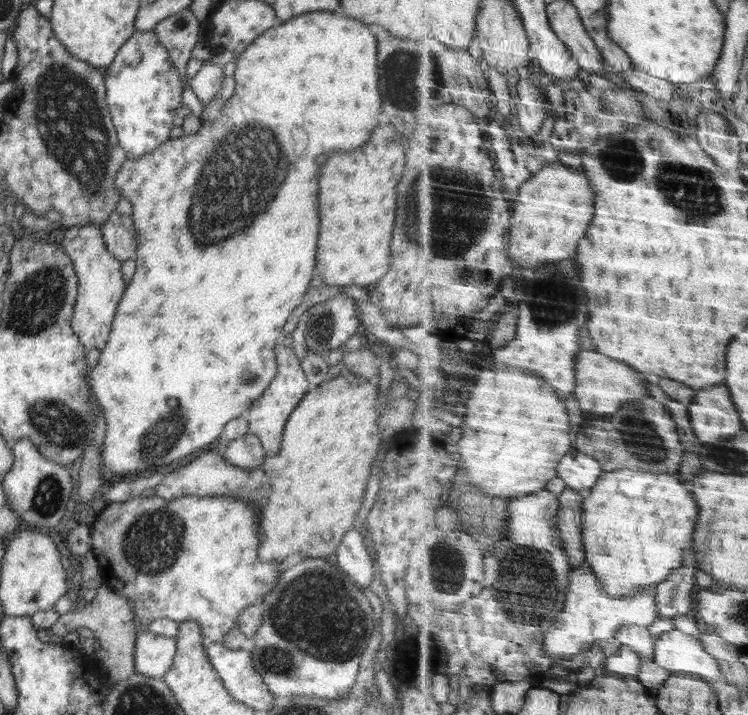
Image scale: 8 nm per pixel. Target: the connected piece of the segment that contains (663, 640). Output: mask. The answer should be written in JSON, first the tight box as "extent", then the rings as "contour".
{"extent":[655,628,728,687],"contour":[[[675,628],[662,634],[656,641],[655,661],[669,671],[699,674],[720,687],[728,682],[719,660],[706,650],[700,637]]]}

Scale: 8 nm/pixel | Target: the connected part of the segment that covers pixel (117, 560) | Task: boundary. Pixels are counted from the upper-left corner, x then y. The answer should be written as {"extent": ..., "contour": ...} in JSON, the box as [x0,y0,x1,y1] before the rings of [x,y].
{"extent":[90,495,280,642],"contour":[[[158,495],[146,497],[134,497],[125,502],[108,503],[94,518],[94,523],[90,526],[90,536],[92,538],[91,551],[95,554],[100,570],[102,571],[104,584],[109,586],[114,592],[127,596],[130,603],[134,604],[135,617],[144,624],[150,624],[157,618],[169,618],[177,623],[192,620],[199,624],[203,640],[207,642],[222,642],[224,636],[232,627],[237,626],[238,615],[242,610],[248,610],[248,606],[254,606],[262,600],[266,600],[265,594],[273,591],[277,587],[279,579],[280,562],[262,562],[258,558],[259,547],[259,518],[257,517],[257,506],[247,500],[238,500],[233,496],[181,496],[177,499],[166,500]]]}

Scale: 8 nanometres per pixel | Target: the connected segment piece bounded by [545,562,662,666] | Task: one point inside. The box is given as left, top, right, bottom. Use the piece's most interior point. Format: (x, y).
(592, 615)

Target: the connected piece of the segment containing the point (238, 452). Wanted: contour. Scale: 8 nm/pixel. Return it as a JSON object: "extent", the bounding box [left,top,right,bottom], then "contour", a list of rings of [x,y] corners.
{"extent":[222,432,267,470],"contour":[[[248,432],[234,440],[229,440],[222,456],[232,466],[238,466],[242,470],[254,470],[264,464],[267,452],[260,439]]]}

